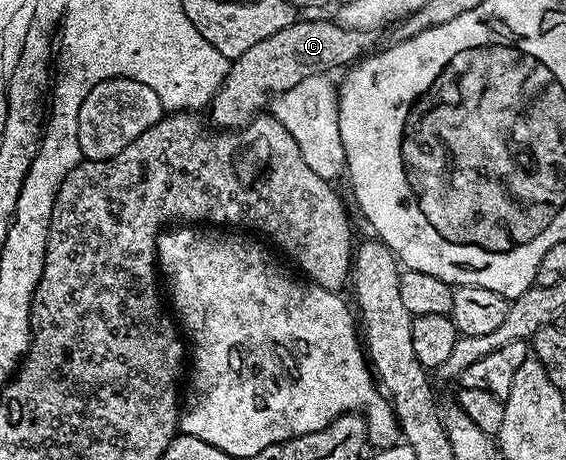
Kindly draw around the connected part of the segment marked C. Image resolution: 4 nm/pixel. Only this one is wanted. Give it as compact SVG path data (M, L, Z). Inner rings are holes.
M318 18L315 22L293 22L281 32L268 36L268 40L260 40L260 44L248 48L244 56L231 61L230 71L208 107L210 118L215 122L213 125L219 131L247 126L254 117L267 109L275 94L288 92L288 88L294 88L300 84L300 80L308 80L308 76L329 75L330 70L337 66L346 68L357 63L379 45L378 36L378 30L348 28L336 20L330 19L329 22L326 18Z

